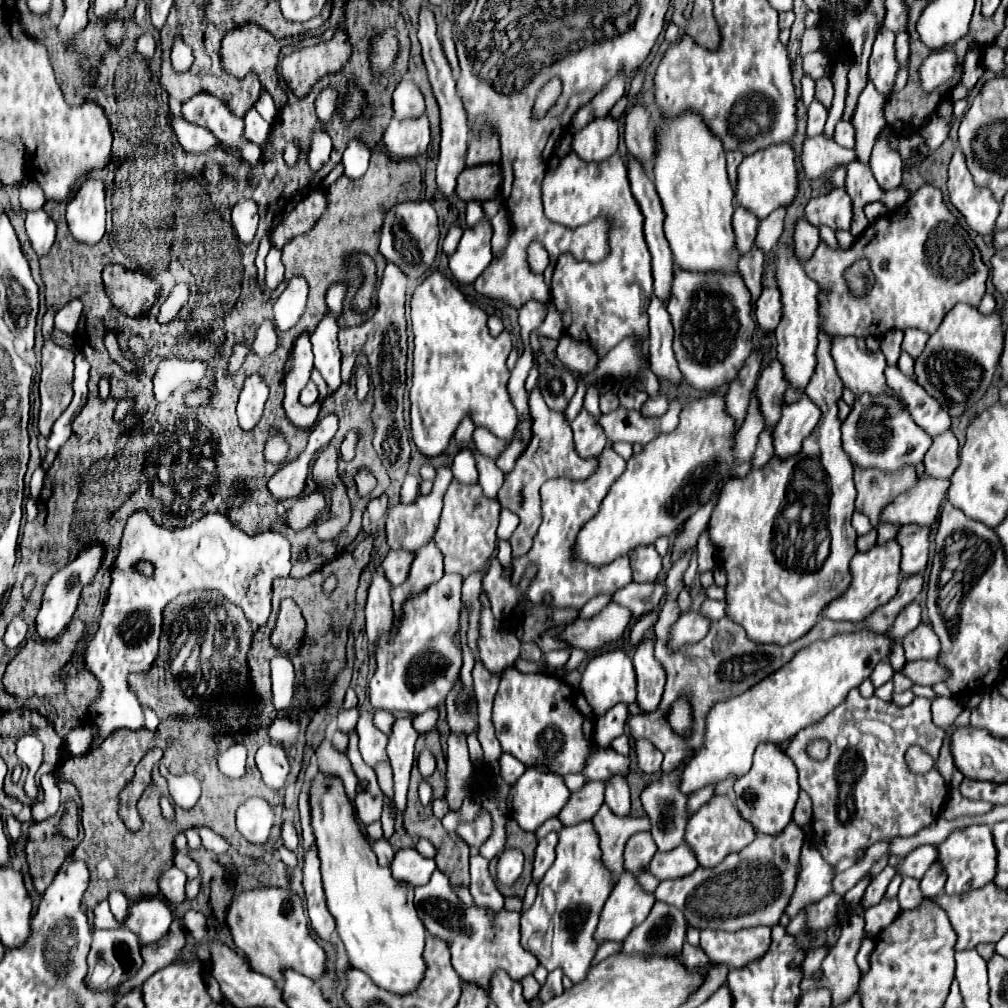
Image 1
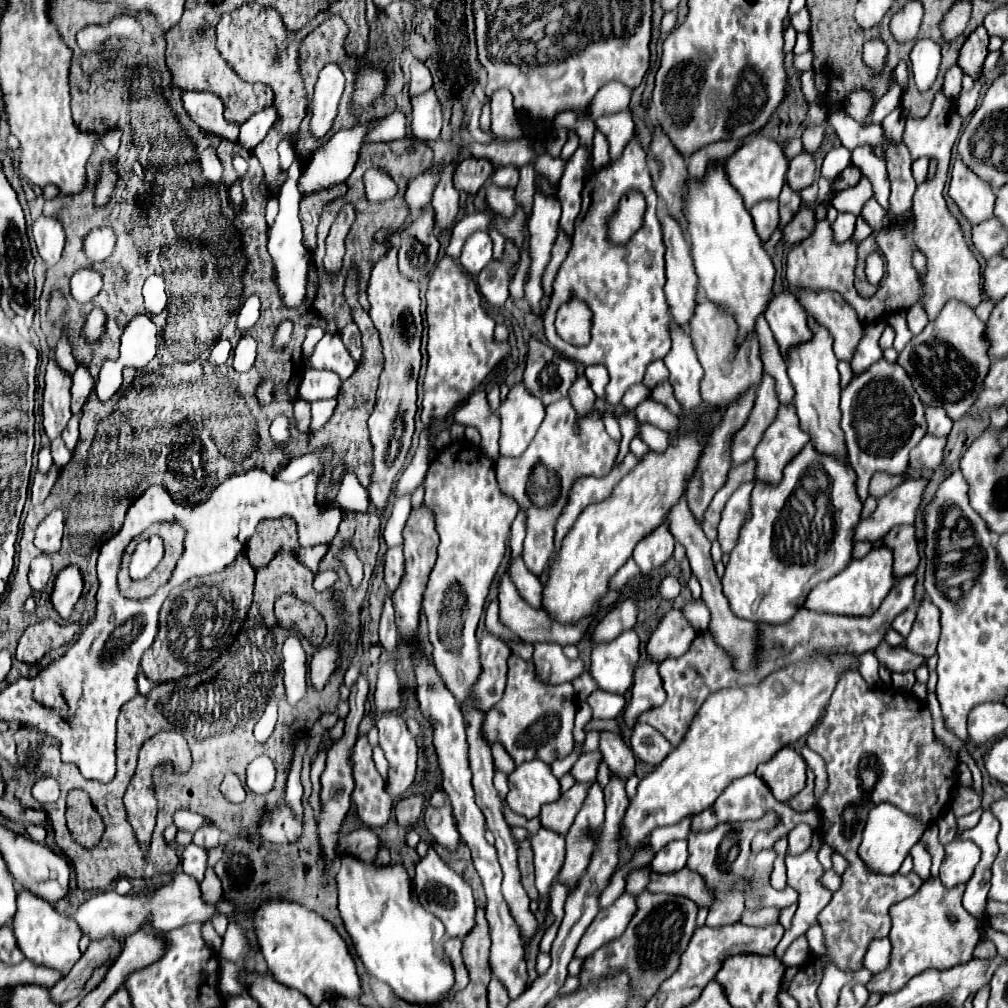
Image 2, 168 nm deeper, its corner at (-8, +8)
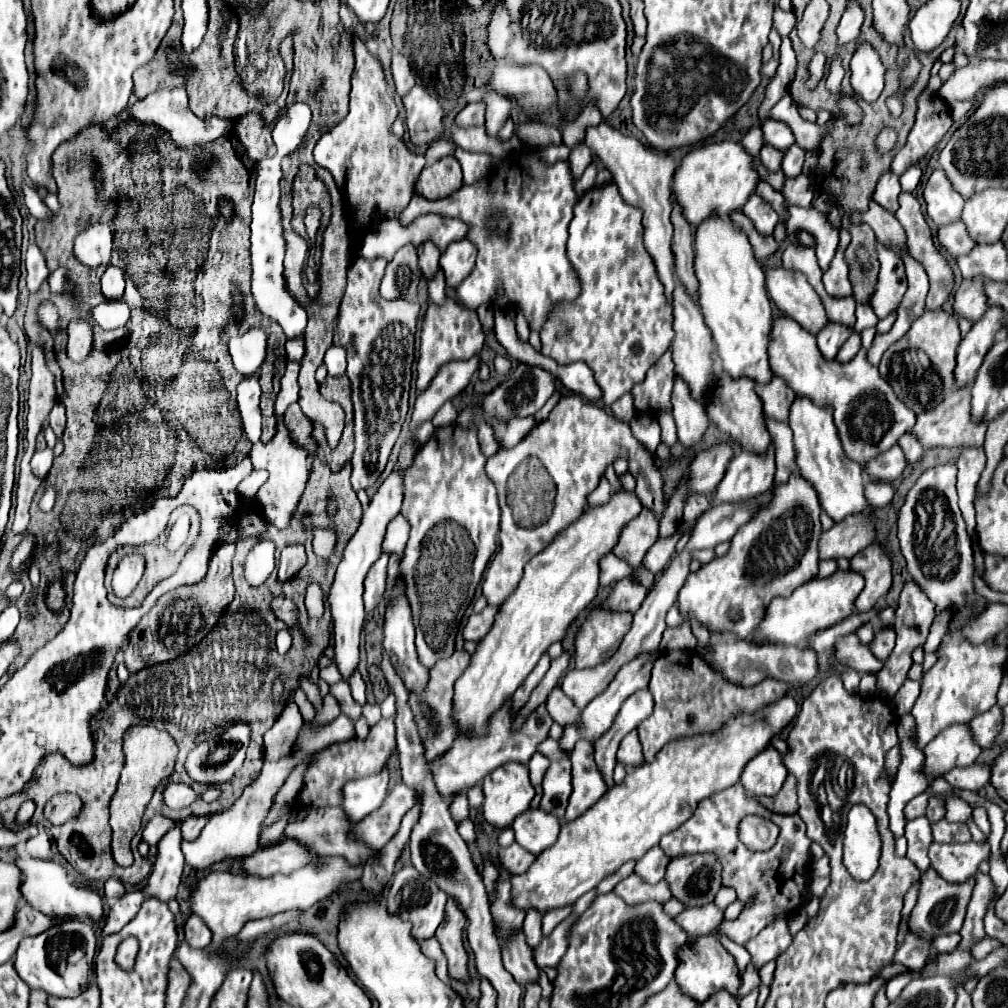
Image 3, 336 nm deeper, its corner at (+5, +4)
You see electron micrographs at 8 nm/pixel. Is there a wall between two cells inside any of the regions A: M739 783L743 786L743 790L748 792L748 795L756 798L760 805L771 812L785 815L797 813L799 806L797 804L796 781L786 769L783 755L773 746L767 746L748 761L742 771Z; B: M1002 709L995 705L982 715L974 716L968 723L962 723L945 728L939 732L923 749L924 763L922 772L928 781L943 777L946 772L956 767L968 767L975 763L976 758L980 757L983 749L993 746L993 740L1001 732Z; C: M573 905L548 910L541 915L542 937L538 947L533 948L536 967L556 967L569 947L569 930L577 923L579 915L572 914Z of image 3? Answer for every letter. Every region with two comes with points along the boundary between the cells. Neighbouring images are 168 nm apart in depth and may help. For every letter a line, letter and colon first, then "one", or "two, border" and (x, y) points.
A: two, border (788, 772), (776, 793), (771, 796), (758, 796), (756, 798)
B: two, border (967, 723), (966, 725), (973, 741), (982, 749)
C: two, border (570, 916), (558, 923), (543, 938)

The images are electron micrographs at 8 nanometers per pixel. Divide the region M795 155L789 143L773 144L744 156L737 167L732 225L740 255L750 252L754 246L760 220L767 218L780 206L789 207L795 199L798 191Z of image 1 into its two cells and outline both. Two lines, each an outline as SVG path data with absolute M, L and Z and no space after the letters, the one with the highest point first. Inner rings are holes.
M781 143L744 156L736 172L735 206L752 212L759 221L780 206L789 207L798 191L795 155L789 143Z
M735 206L732 225L736 237L736 248L740 255L751 251L755 244L759 224L759 218L755 214Z

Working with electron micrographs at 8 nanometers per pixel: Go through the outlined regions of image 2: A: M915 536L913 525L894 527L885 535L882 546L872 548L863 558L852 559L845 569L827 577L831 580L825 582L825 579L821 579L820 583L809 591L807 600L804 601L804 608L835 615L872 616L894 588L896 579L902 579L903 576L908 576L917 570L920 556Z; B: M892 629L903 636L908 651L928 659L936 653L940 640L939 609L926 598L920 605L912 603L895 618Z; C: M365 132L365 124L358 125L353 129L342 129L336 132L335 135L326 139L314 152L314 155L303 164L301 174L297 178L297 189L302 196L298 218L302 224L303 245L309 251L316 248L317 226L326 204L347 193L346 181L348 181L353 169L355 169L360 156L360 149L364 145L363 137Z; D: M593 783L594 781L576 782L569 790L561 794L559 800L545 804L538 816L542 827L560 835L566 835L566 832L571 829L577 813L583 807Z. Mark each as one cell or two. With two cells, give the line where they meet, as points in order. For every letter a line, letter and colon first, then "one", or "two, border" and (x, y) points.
A: two, border (883, 545), (885, 544), (891, 549), (893, 557), (892, 568), (896, 578)
B: two, border (920, 605), (913, 622), (906, 639)
C: two, border (345, 183), (335, 184), (302, 197)
D: one

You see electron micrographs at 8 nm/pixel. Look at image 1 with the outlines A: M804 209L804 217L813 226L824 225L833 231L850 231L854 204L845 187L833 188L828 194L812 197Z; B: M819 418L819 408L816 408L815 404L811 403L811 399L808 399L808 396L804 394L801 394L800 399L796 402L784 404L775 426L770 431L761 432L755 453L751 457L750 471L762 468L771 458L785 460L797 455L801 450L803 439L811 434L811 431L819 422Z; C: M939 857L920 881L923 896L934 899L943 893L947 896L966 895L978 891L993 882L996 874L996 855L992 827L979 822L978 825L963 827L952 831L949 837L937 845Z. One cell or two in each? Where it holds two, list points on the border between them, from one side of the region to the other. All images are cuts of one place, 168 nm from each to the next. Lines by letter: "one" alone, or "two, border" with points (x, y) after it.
A: one
B: two, border (771, 430), (771, 446), (774, 457)
C: two, border (936, 863), (938, 862), (946, 872), (944, 892)

